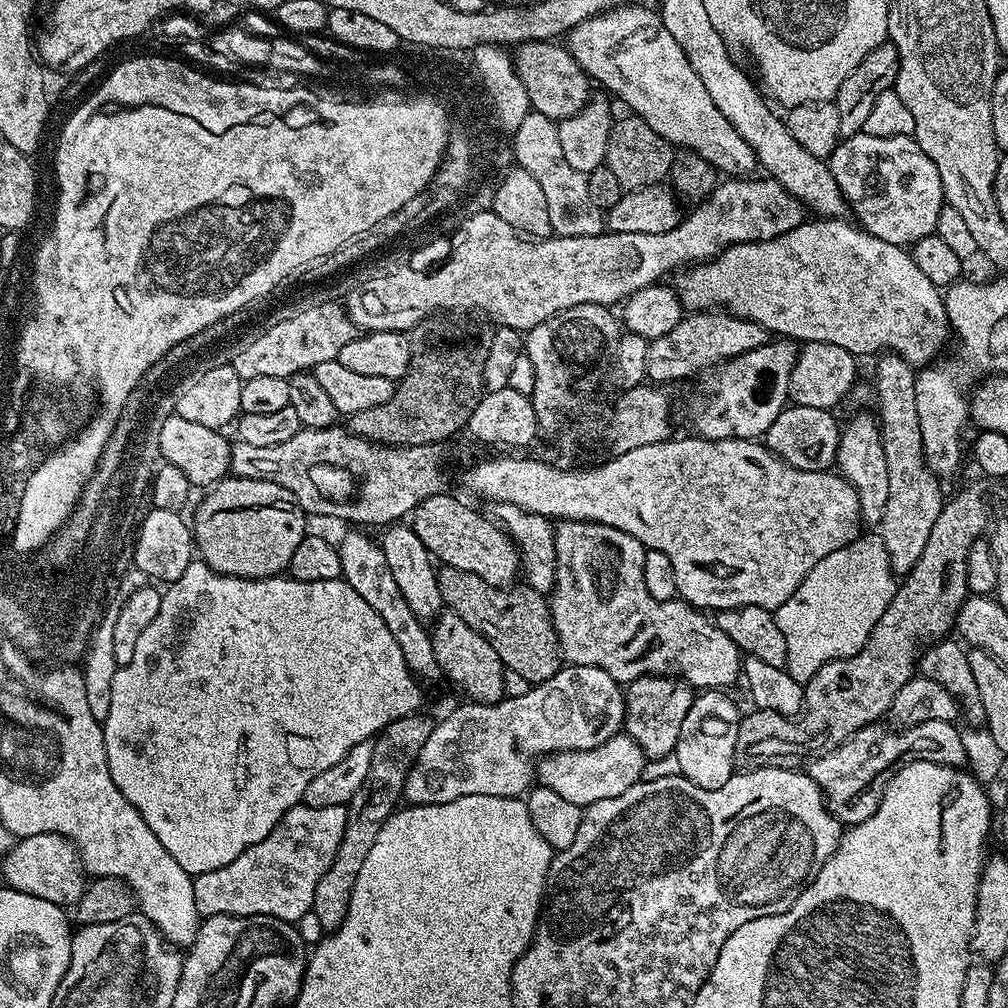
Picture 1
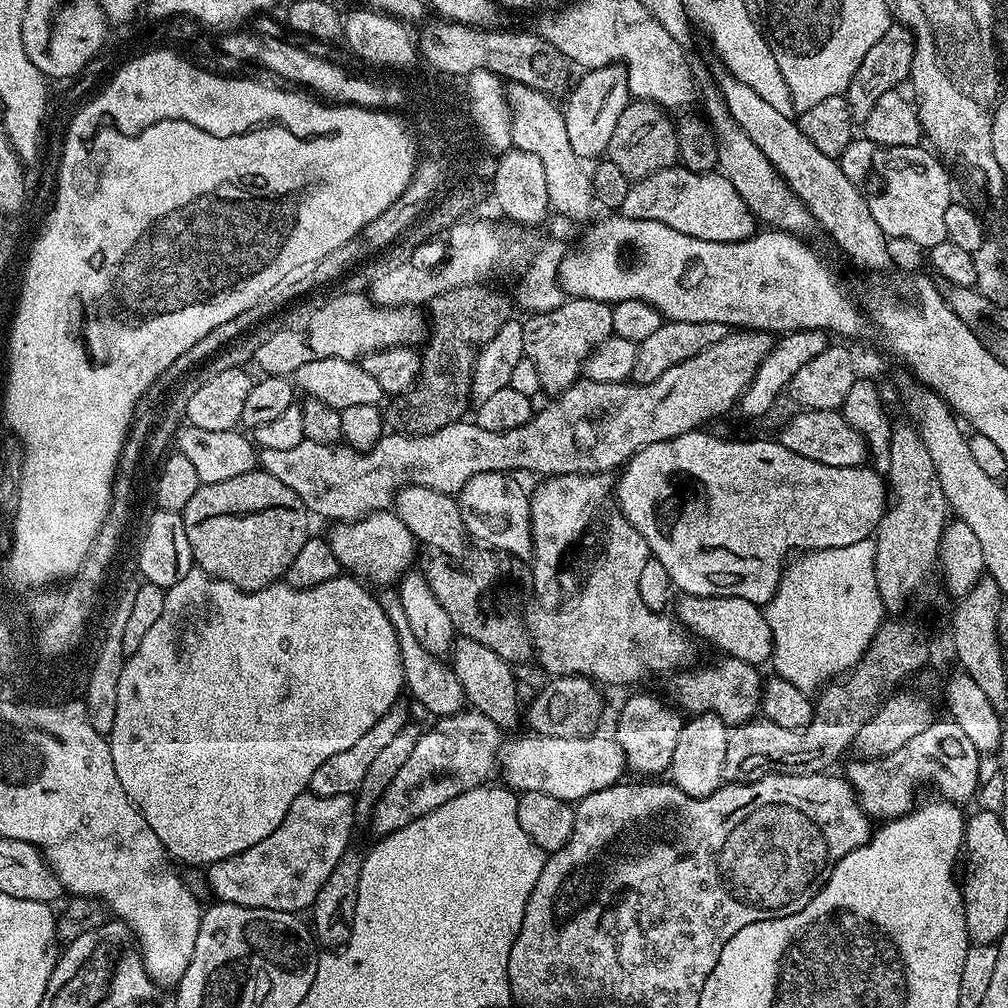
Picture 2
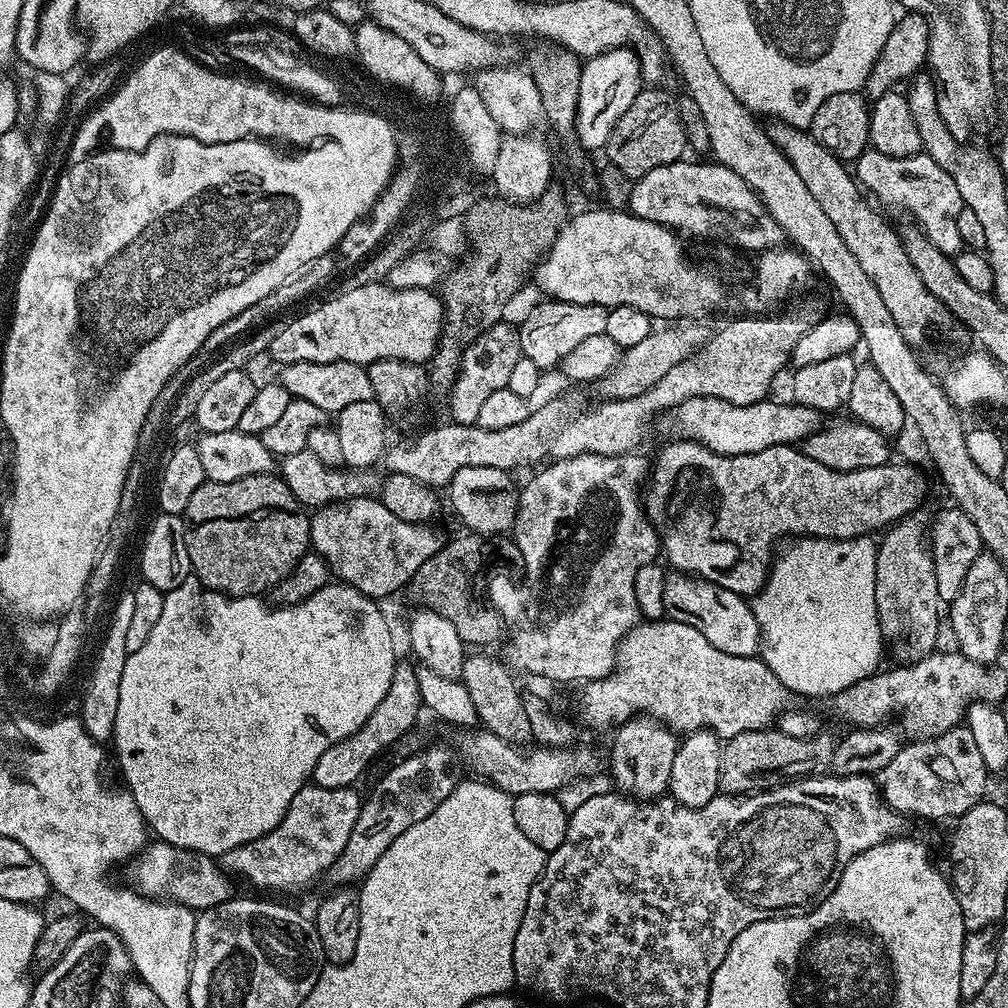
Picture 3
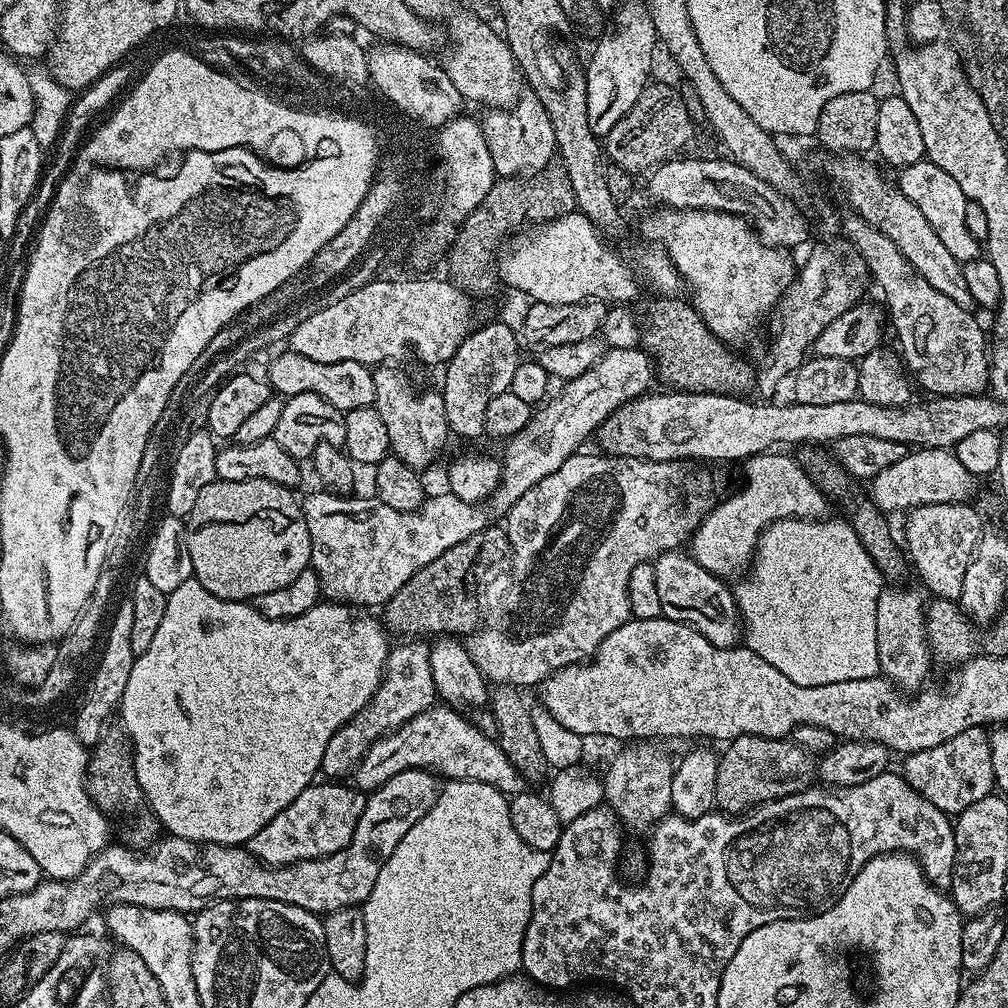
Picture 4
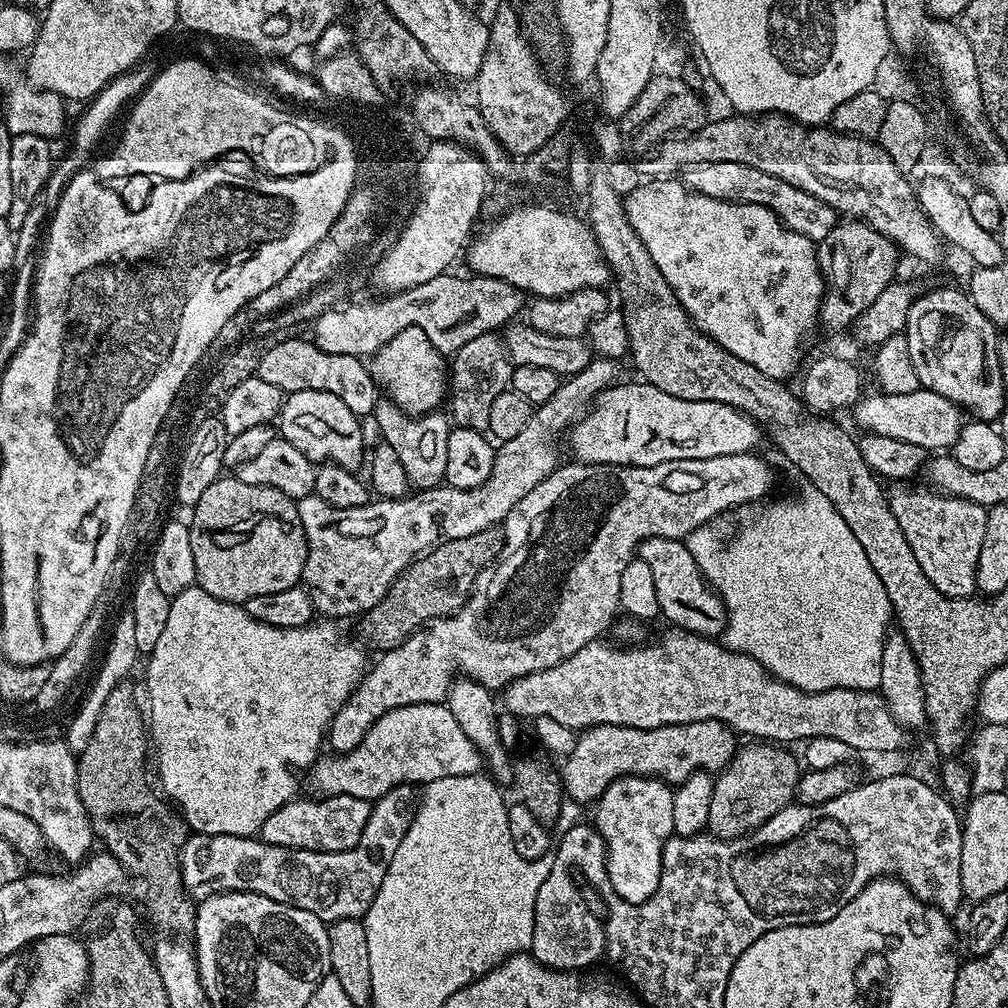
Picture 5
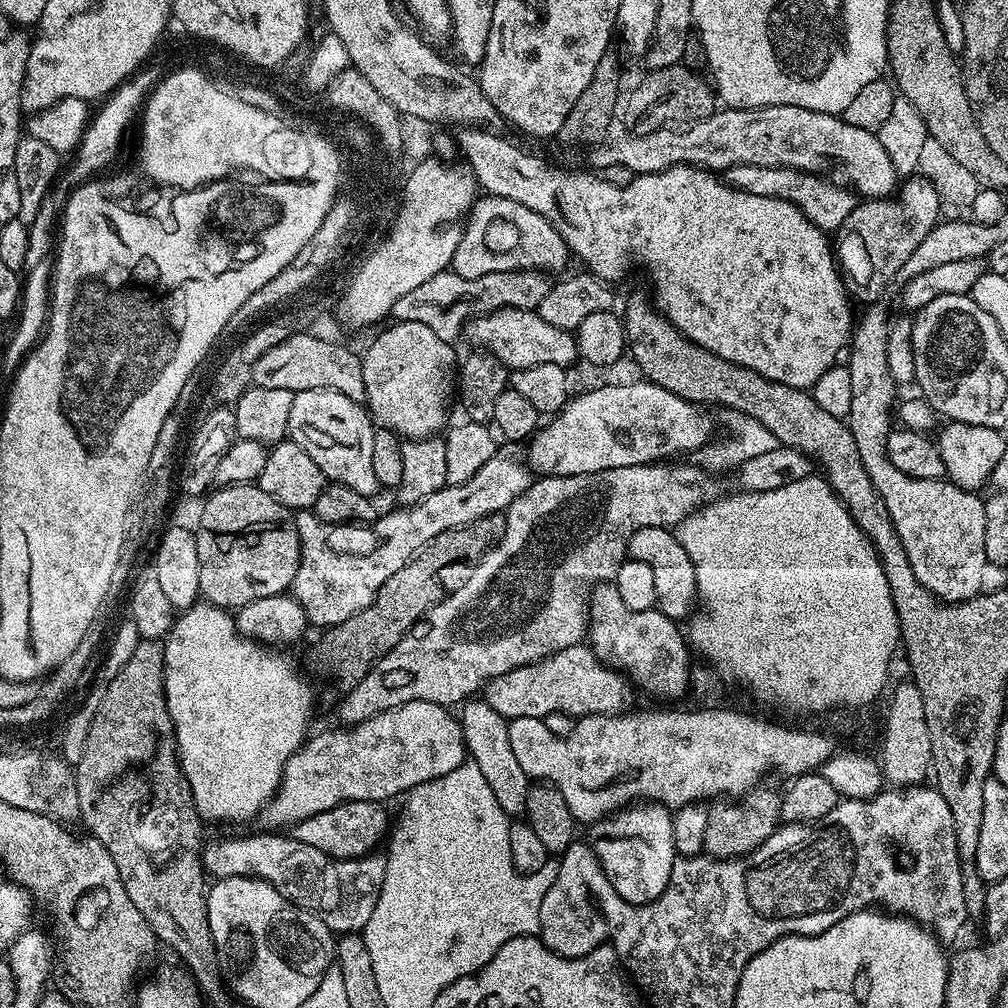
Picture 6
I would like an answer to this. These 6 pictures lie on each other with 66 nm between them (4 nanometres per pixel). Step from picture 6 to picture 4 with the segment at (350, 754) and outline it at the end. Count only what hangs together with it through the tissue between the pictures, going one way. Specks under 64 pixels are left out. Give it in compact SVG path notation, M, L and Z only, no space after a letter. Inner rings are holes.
M448 706L428 708L410 718L401 728L387 732L378 742L374 742L356 767L354 784L361 792L371 794L375 788L390 782L394 774L402 774L402 770L411 768L440 768L439 775L448 780L486 782L486 786L494 786L505 794L523 792L526 788L522 774L503 753L497 741Z

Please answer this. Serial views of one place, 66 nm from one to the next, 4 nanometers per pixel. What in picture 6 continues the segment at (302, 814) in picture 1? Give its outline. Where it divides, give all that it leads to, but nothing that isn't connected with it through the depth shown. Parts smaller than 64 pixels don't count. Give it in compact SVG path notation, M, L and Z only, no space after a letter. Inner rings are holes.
M345 800L330 810L322 810L322 814L314 814L302 822L291 825L290 835L298 842L306 842L306 846L322 850L327 856L339 860L356 860L360 856L369 855L375 849L372 847L380 839L385 839L390 828L390 820L388 824L384 808L383 803L374 800Z

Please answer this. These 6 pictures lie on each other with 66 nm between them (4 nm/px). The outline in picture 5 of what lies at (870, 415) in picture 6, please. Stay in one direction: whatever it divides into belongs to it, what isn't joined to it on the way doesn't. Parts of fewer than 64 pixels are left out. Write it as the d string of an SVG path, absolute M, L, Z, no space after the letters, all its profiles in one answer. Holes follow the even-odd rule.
M910 486L893 487L896 489L891 489L887 502L894 518L898 518L898 526L902 526L906 542L910 542L910 550L914 550L914 558L918 558L922 574L944 596L971 597L977 591L976 567L982 538L986 538L988 509L960 496L906 487Z

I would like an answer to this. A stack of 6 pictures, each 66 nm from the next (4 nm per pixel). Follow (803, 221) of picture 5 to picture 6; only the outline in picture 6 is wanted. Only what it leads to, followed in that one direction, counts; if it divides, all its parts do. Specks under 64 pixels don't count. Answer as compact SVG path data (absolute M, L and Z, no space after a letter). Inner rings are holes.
M739 164L727 169L726 180L732 187L741 188L744 192L759 196L778 197L798 205L808 220L827 232L835 232L839 229L858 203L857 197L851 189L843 190L836 184L828 184L817 173L800 172L793 168Z

